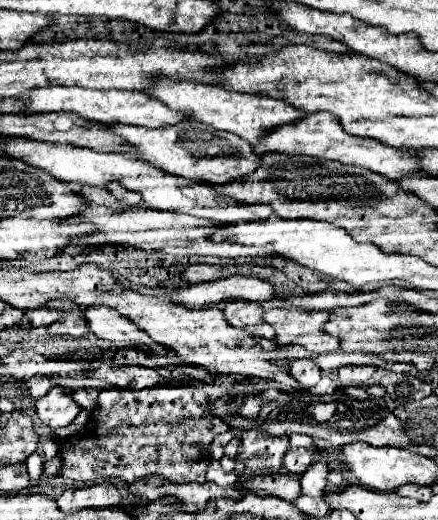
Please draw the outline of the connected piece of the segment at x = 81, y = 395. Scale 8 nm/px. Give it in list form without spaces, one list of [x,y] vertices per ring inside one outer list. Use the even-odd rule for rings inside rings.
[[[85,388],[85,390],[73,390],[71,396],[73,400],[77,400],[81,404],[81,408],[85,410],[93,410],[97,406],[97,396],[99,396],[101,390],[97,388]]]

